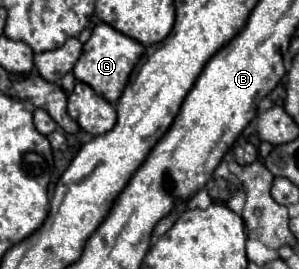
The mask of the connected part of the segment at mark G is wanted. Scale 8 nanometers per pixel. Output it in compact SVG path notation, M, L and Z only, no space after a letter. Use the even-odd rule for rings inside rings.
M100 23L98 27L94 27L90 39L84 43L82 55L78 59L78 63L74 65L74 77L82 83L88 83L98 95L102 93L104 99L108 99L110 103L116 103L124 91L124 85L134 69L134 65L138 63L138 59L144 53L144 45L122 35L120 31L112 29L106 23Z

